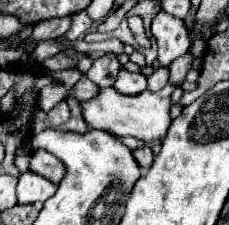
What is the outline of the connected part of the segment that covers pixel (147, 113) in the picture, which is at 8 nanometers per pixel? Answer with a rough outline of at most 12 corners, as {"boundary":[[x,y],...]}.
{"boundary":[[100,88],[80,102],[90,130],[162,140],[171,94]]}

